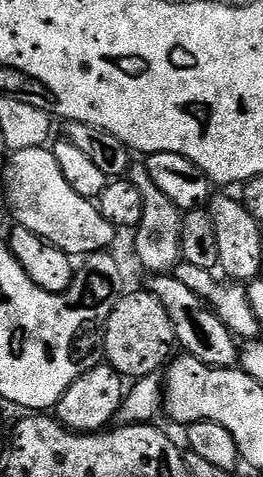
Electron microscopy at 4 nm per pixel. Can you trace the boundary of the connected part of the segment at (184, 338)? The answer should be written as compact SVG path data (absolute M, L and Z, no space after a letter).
M155 273L149 279L151 280L145 283L146 290L150 291L153 297L157 297L161 305L165 305L165 313L169 313L169 321L173 325L178 346L186 354L200 359L203 363L208 363L211 367L224 366L228 362L227 351L236 350L236 336L228 331L226 325L216 318L214 311L205 305L199 296L184 290L181 283L175 280L171 273Z

